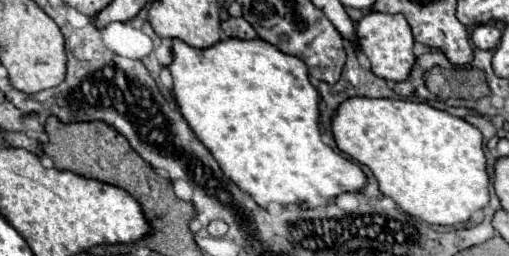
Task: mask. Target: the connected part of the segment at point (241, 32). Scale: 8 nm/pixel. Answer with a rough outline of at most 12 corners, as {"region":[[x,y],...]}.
{"region":[[228,18],[222,30],[230,38],[252,40],[254,28],[244,18]]}

